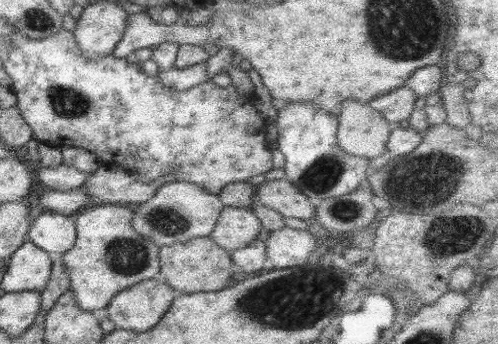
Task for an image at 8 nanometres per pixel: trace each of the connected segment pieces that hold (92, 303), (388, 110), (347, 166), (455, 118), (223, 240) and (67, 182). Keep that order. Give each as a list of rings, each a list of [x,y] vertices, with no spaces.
[[[116,203],[85,208],[75,215],[76,241],[62,254],[62,263],[78,308],[86,312],[106,308],[116,293],[145,279],[162,279],[159,248],[132,229],[132,218],[132,210]]]
[[[404,84],[400,88],[372,99],[369,105],[380,112],[391,125],[397,126],[402,120],[409,120],[416,100],[414,90],[410,90]]]
[[[284,104],[284,108],[278,112],[276,120],[278,129],[277,149],[285,156],[285,176],[292,184],[299,188],[300,192],[308,198],[314,208],[326,198],[345,196],[358,188],[362,180],[367,180],[367,170],[370,166],[369,159],[360,156],[352,156],[344,152],[337,140],[338,118],[335,115],[322,112],[314,108],[316,104]]]
[[[443,82],[439,90],[440,104],[446,112],[446,124],[452,128],[464,129],[472,122],[470,110],[466,106],[461,85]]]
[[[224,207],[209,238],[230,252],[254,244],[261,230],[259,219],[250,209]]]
[[[59,161],[55,167],[41,167],[38,170],[37,180],[45,189],[69,191],[83,186],[88,177],[90,177],[90,174]]]

